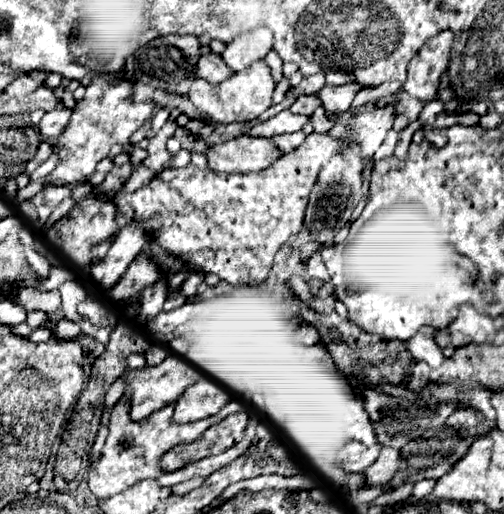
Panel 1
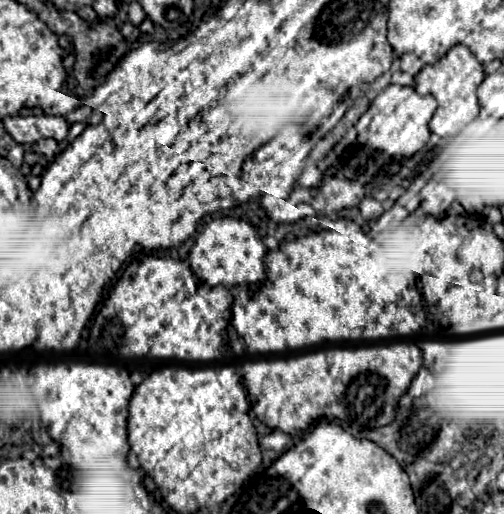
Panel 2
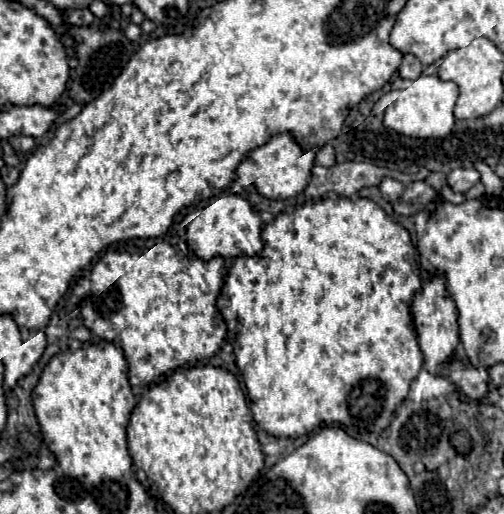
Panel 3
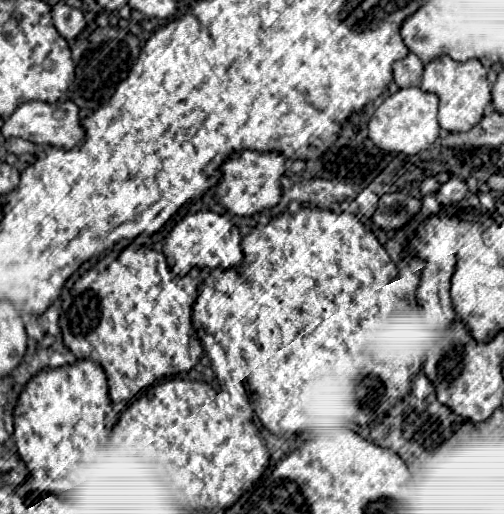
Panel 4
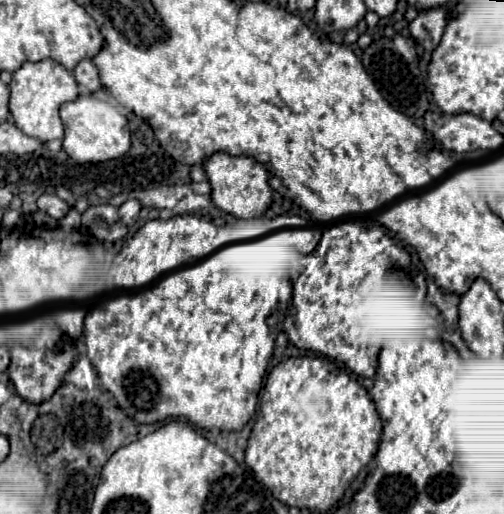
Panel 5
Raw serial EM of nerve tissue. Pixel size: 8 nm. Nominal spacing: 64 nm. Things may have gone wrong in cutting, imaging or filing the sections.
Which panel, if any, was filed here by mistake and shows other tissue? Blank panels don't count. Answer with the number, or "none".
1

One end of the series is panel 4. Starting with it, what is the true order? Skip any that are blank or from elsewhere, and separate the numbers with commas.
4, 5, 3, 2

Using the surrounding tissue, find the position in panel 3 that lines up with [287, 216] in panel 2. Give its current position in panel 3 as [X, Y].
[283, 189]

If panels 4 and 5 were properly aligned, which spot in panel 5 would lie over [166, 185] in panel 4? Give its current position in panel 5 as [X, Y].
[330, 191]

